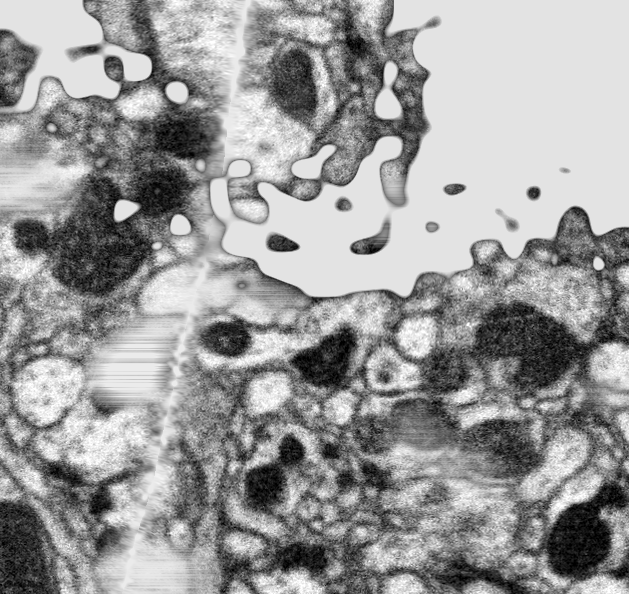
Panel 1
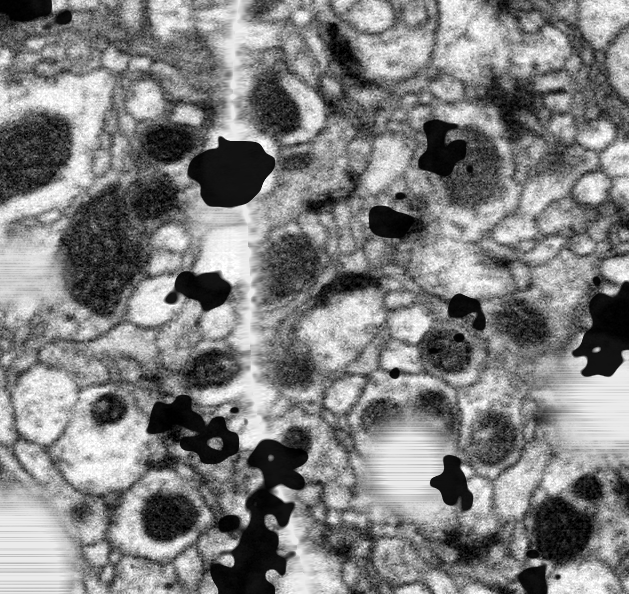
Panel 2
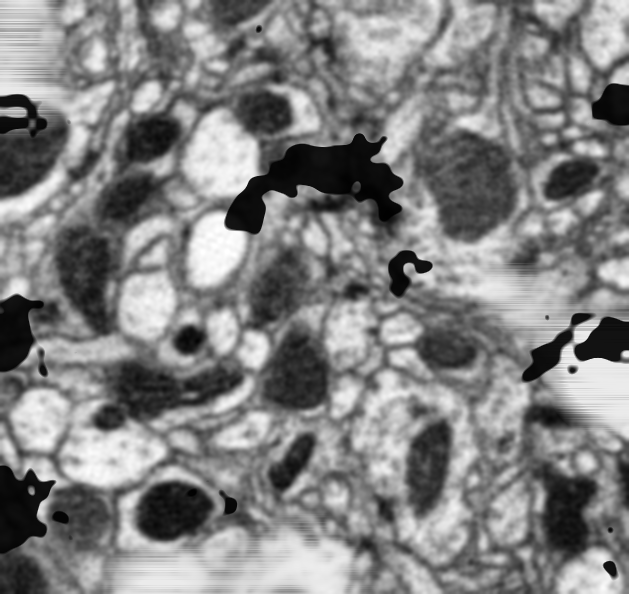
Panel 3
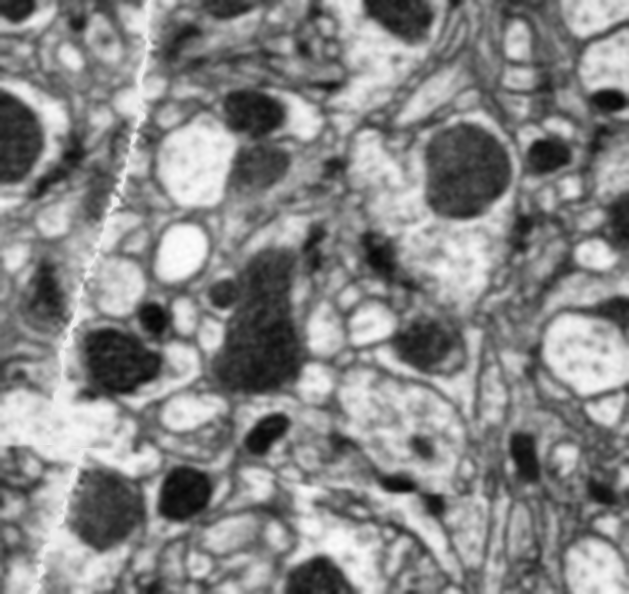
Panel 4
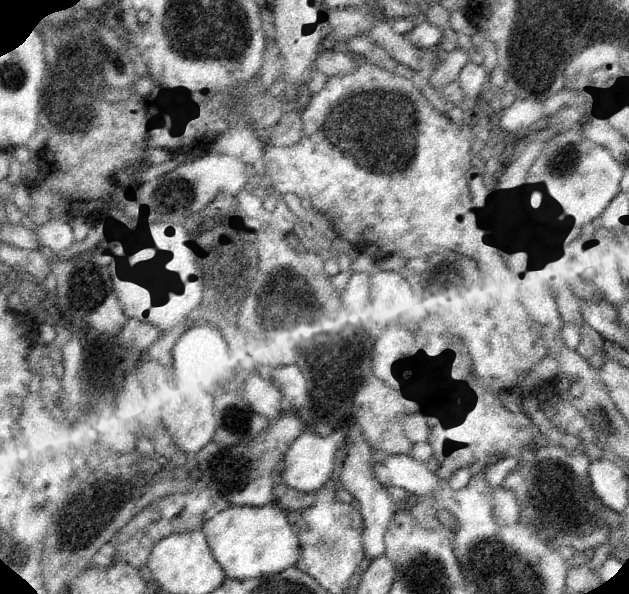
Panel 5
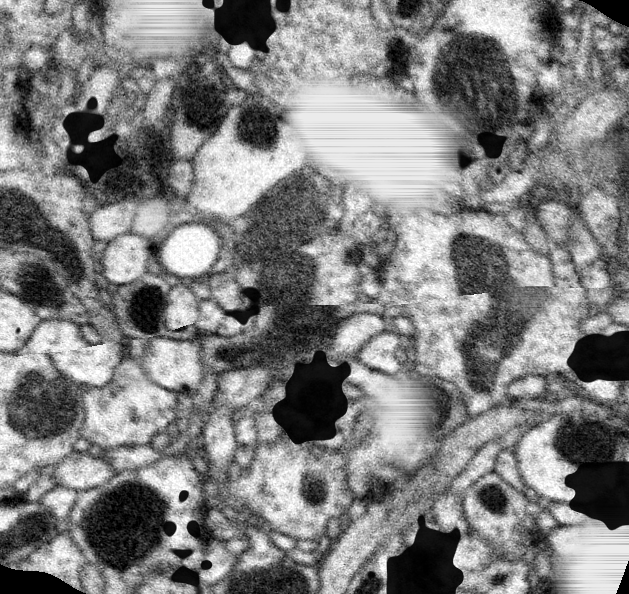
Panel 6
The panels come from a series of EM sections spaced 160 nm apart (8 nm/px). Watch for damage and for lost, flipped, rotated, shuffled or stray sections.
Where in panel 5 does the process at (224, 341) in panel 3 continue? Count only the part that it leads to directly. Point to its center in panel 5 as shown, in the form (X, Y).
(262, 396)

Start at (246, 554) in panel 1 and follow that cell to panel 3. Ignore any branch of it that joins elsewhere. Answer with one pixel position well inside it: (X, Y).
(226, 548)

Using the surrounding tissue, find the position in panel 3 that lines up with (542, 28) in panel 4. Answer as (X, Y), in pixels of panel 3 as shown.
(561, 53)

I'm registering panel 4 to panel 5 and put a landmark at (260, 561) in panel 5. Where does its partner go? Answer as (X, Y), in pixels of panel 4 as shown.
(118, 459)

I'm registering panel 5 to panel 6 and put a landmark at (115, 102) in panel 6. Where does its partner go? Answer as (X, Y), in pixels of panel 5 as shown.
(38, 382)

